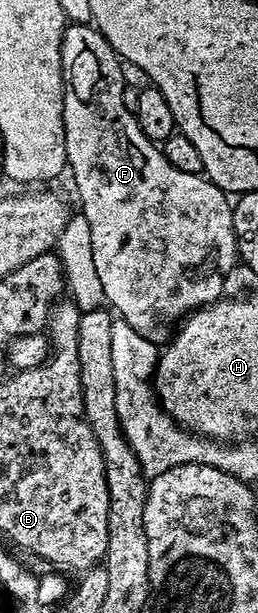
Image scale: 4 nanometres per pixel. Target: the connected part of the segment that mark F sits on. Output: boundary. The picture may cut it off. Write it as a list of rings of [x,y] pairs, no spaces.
[[[65,25],[60,49],[60,63],[64,77],[64,139],[68,157],[67,169],[70,174],[72,170],[72,178],[76,181],[76,194],[80,197],[81,211],[79,210],[79,213],[83,217],[84,224],[90,228],[90,241],[94,247],[94,269],[98,271],[98,280],[102,280],[105,303],[115,311],[120,320],[125,321],[130,328],[136,329],[139,336],[157,344],[164,344],[171,339],[177,323],[194,311],[203,310],[205,306],[211,306],[213,302],[218,302],[225,297],[224,285],[228,282],[227,274],[235,266],[238,266],[236,233],[232,219],[233,203],[230,201],[229,195],[218,189],[204,174],[178,172],[178,168],[174,168],[174,164],[170,164],[170,160],[166,160],[163,149],[157,143],[149,140],[142,132],[142,128],[138,128],[135,113],[128,110],[124,103],[126,87],[119,68],[120,62],[121,57],[117,54],[116,49],[105,40],[95,25]]]

